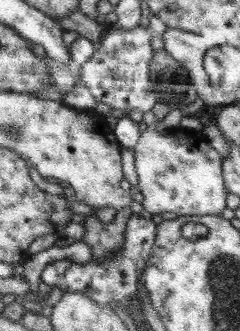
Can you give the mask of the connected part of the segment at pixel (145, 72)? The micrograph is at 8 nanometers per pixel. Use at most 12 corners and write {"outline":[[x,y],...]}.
{"outline":[[150,28],[107,29],[76,81],[129,114],[156,104]]}

